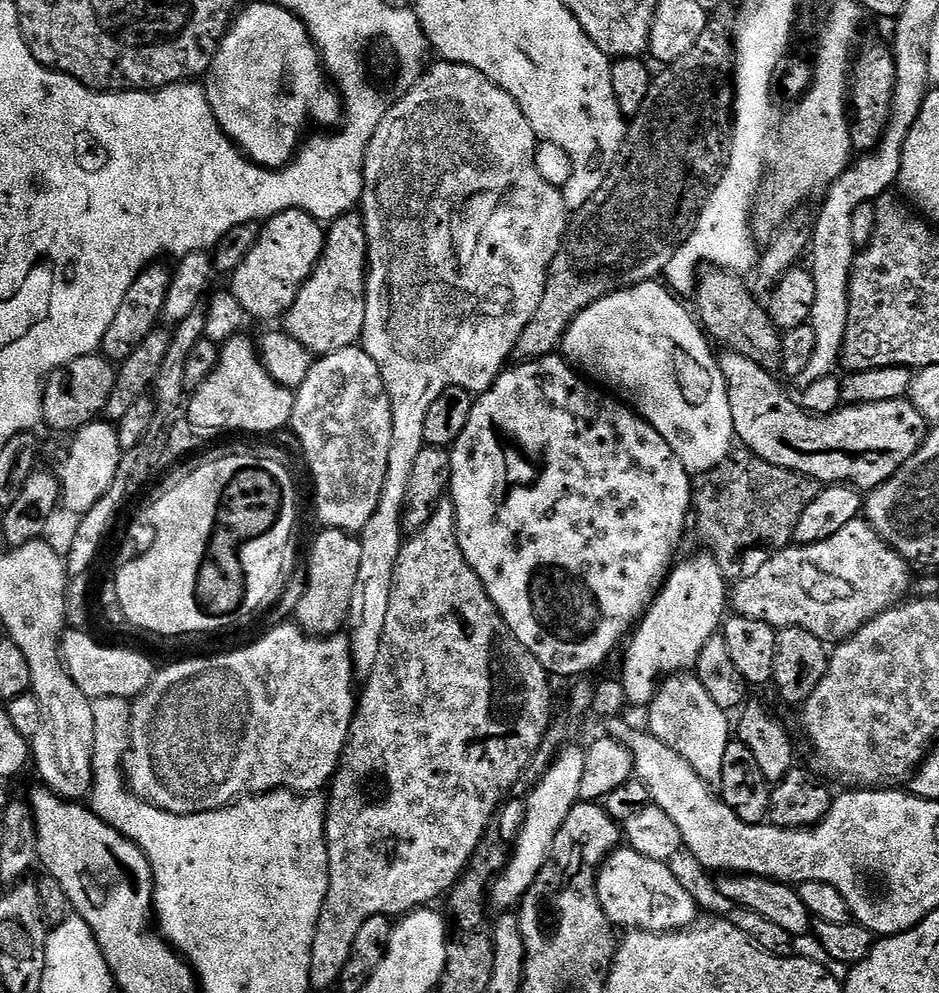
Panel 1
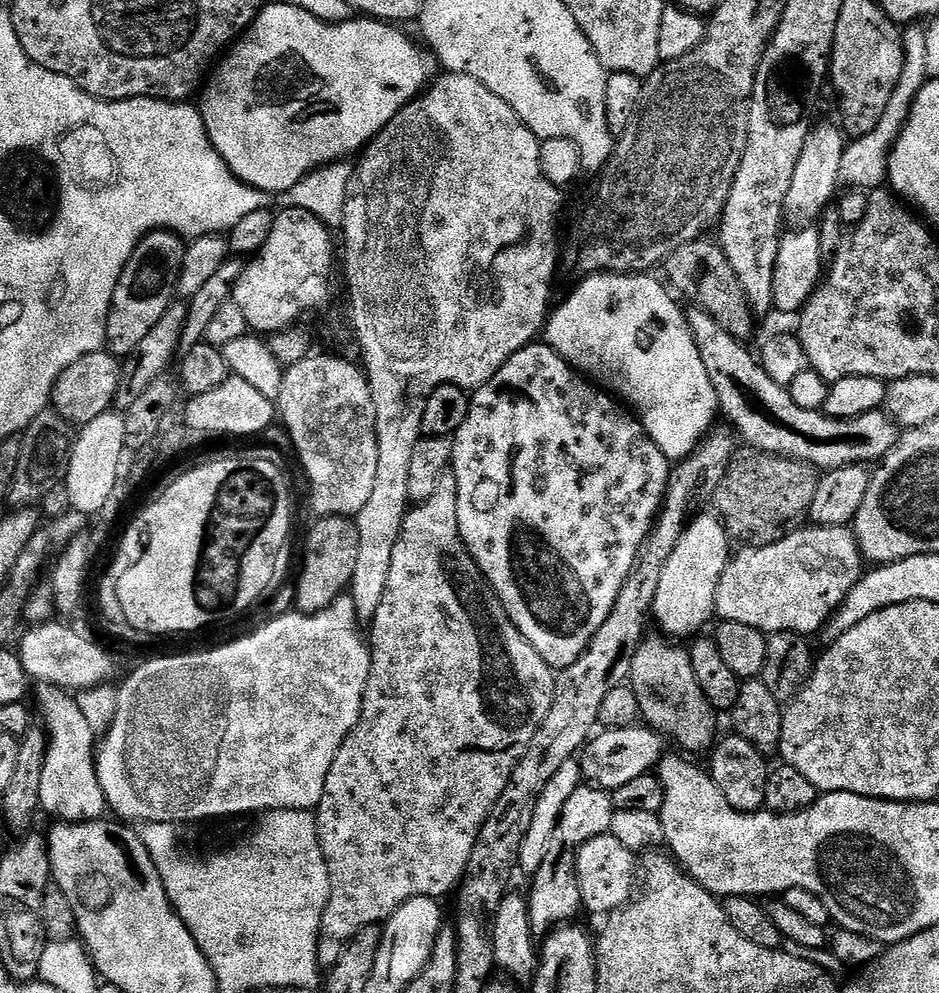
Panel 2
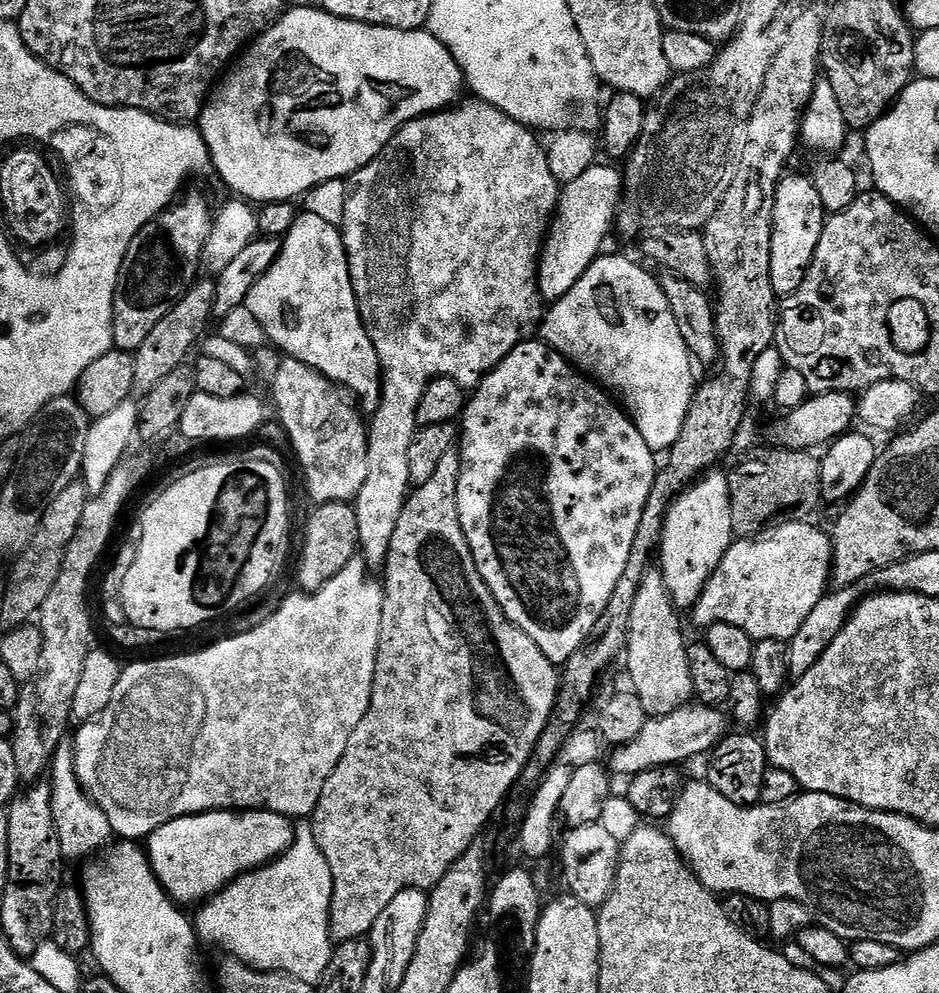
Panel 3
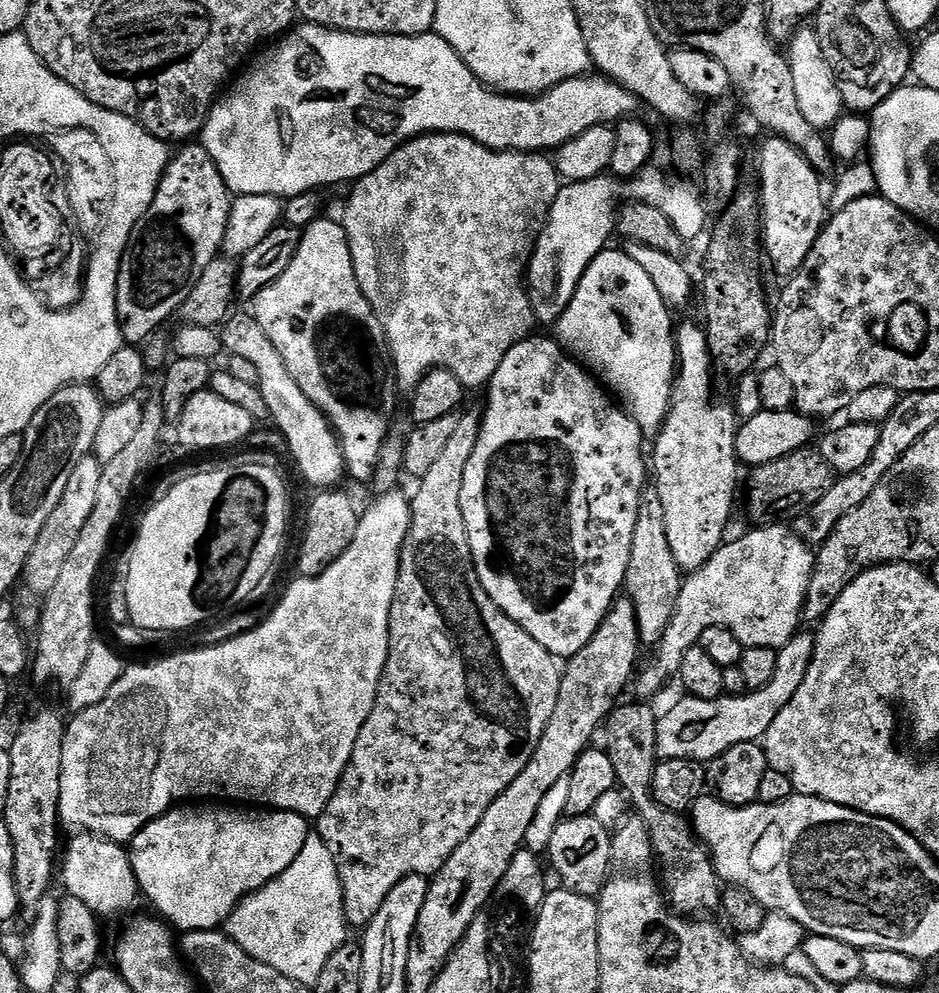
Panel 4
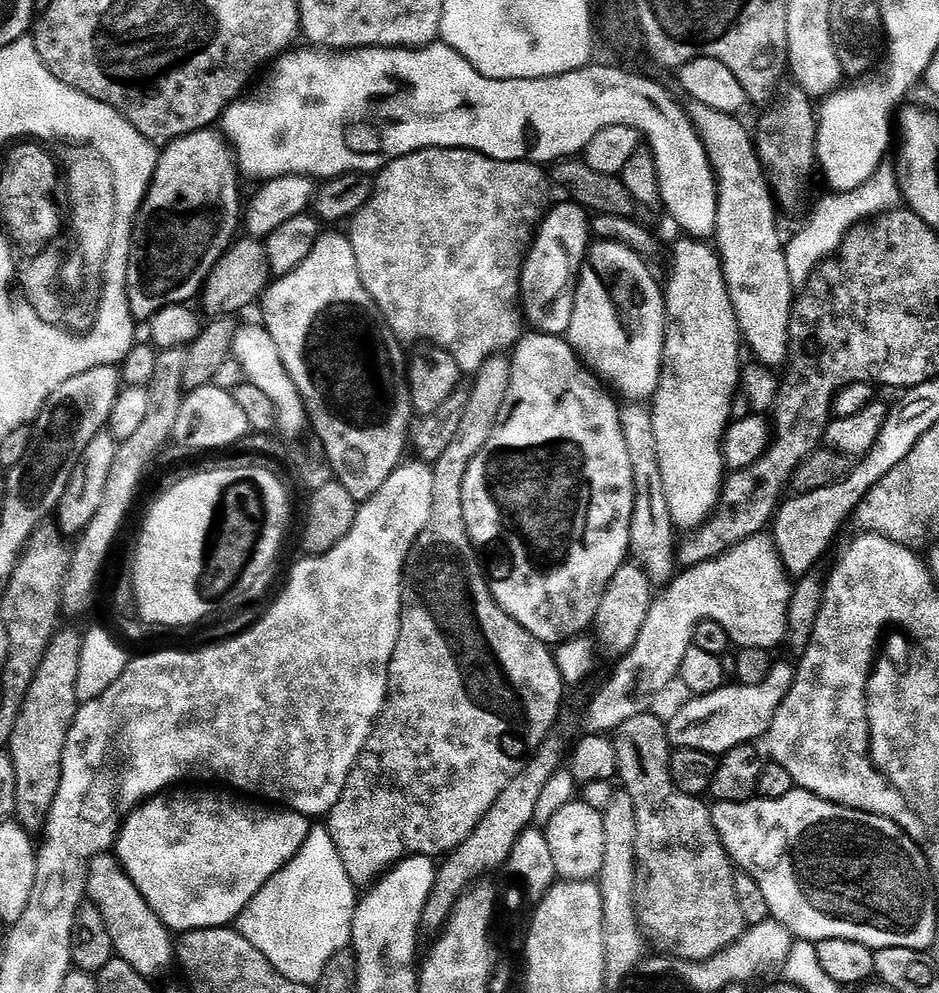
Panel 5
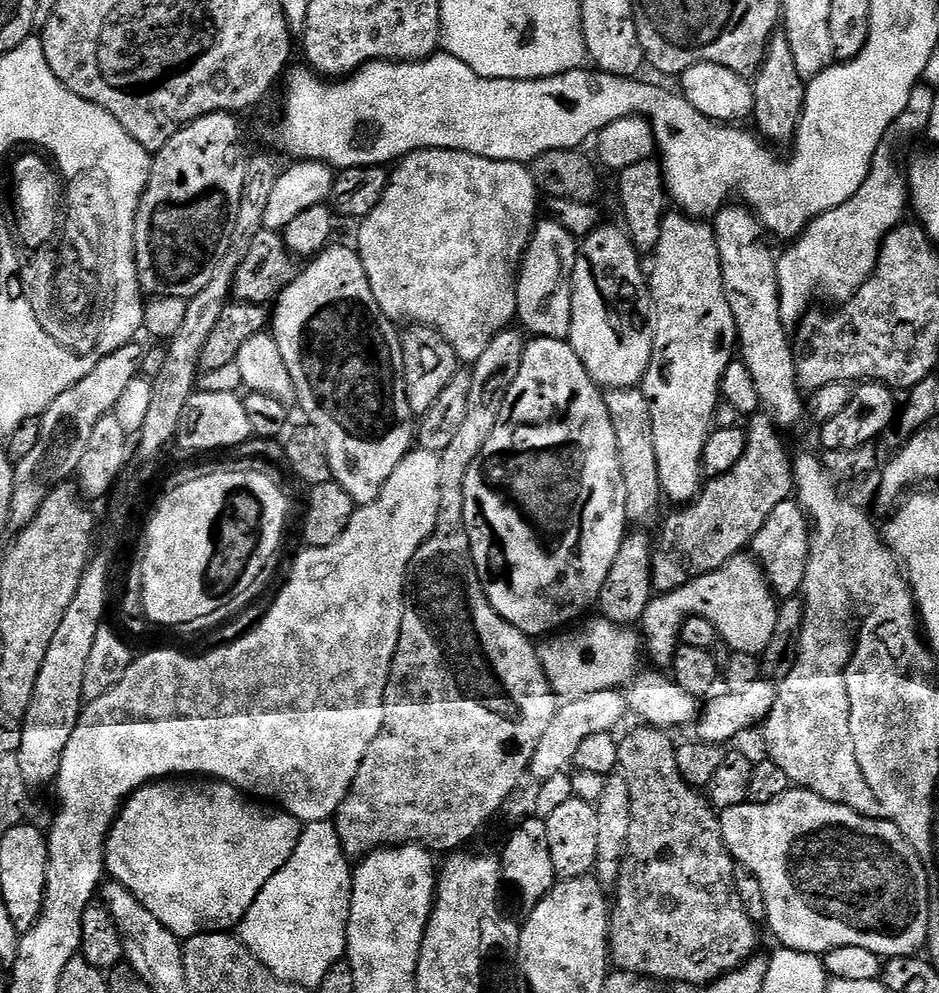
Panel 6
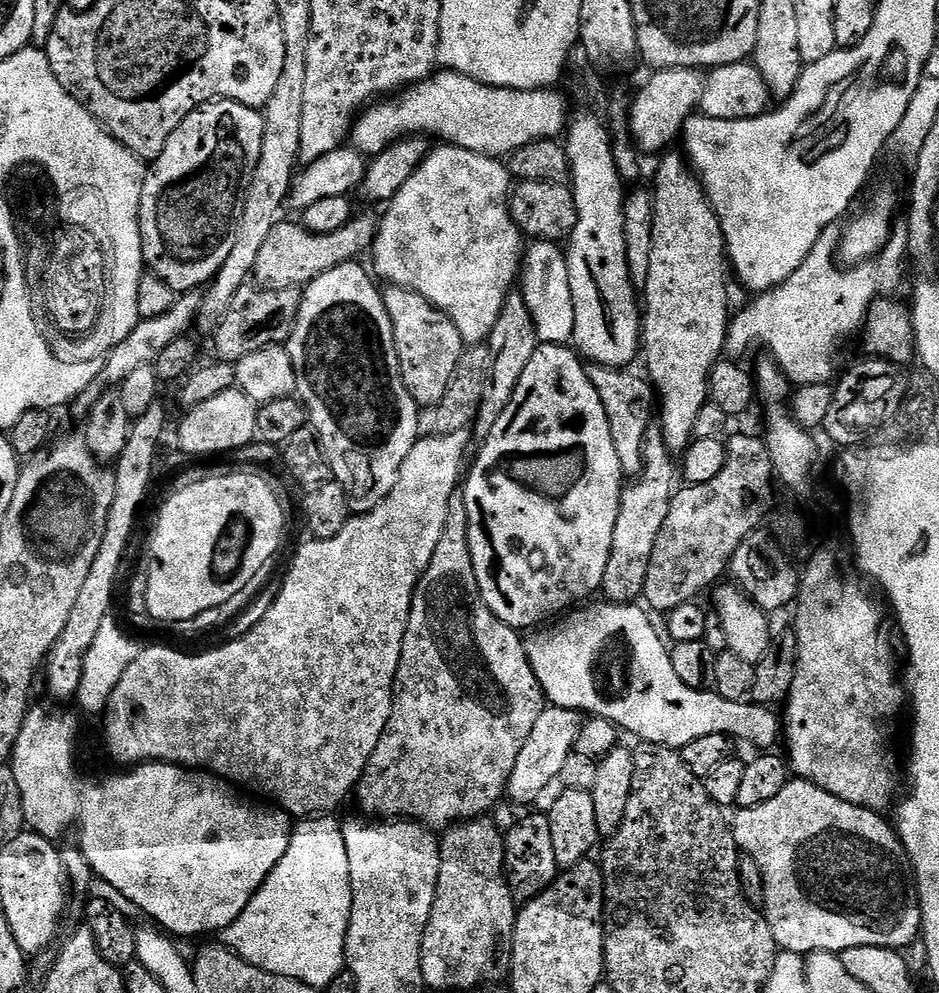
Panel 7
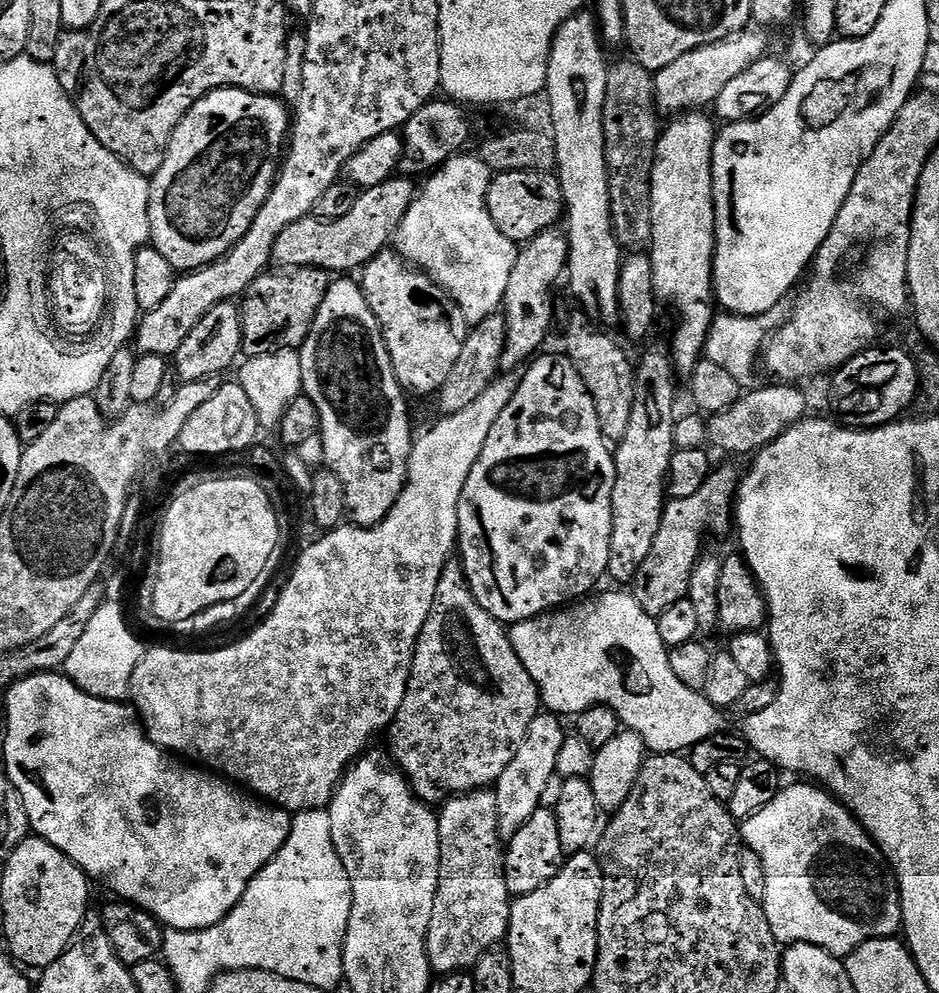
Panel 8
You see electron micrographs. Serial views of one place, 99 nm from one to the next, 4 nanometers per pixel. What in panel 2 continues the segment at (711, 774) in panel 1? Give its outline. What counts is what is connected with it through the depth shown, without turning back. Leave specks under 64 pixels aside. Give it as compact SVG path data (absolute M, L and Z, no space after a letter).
M645 639L632 659L630 686L638 698L643 723L671 743L673 740L678 747L685 748L680 749L685 753L707 753L717 739L717 713L713 712L710 702L706 702L706 694L702 694L698 678L694 678L694 666L690 666L687 651L683 647L675 648L672 645L675 643L667 639L659 639Z

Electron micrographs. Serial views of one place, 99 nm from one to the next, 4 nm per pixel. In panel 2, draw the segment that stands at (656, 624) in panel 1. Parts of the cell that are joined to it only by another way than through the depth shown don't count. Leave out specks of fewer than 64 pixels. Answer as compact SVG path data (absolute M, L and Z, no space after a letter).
M699 516L684 529L682 542L678 542L674 554L670 554L670 562L666 562L662 579L658 582L658 594L654 594L651 619L655 627L657 624L665 632L661 633L668 638L695 637L703 633L700 631L708 623L711 625L716 616L718 582L722 582L722 574L730 559L730 541L719 516Z

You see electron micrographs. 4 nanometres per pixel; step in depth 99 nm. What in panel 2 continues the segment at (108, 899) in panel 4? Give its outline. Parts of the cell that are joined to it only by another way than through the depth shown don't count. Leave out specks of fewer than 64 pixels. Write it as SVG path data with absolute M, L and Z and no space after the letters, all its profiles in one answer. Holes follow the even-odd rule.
M42 684L35 689L34 700L40 703L42 727L48 734L48 749L42 768L40 806L43 815L65 824L87 824L105 815L104 791L96 773L97 733L82 715L80 701L71 691ZM37 691L37 692L36 692Z

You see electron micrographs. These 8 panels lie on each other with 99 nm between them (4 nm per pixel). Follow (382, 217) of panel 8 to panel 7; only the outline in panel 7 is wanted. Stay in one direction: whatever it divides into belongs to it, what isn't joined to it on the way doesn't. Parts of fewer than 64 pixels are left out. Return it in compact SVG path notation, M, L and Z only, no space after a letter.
M353 215L352 221L342 230L334 230L332 234L314 234L306 230L303 223L287 224L281 222L270 230L270 238L258 250L258 262L252 267L255 283L270 290L286 290L306 286L314 278L326 274L326 270L334 270L339 264L351 264L360 255L371 249L376 240L377 217Z

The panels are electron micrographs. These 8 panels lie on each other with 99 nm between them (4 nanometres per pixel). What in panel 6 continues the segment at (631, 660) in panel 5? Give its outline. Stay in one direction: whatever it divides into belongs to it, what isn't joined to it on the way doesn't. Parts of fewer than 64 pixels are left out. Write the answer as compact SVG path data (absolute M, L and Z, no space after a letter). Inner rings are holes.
M751 555L735 556L718 570L695 576L686 586L673 592L653 595L642 621L642 648L656 664L671 665L672 655L680 644L680 627L692 616L714 622L716 635L729 644L732 652L759 657L770 646L776 629L777 597L768 584L763 568ZM620 690L595 692L586 696L577 696L561 703L554 714L554 722L542 734L538 742L538 750L534 750L534 758L530 769L531 779L543 782L554 778L554 774L565 771L571 765L574 754L578 754L578 746L591 738L593 734L615 733L616 727L624 720L624 715L629 715L630 704L625 693Z

